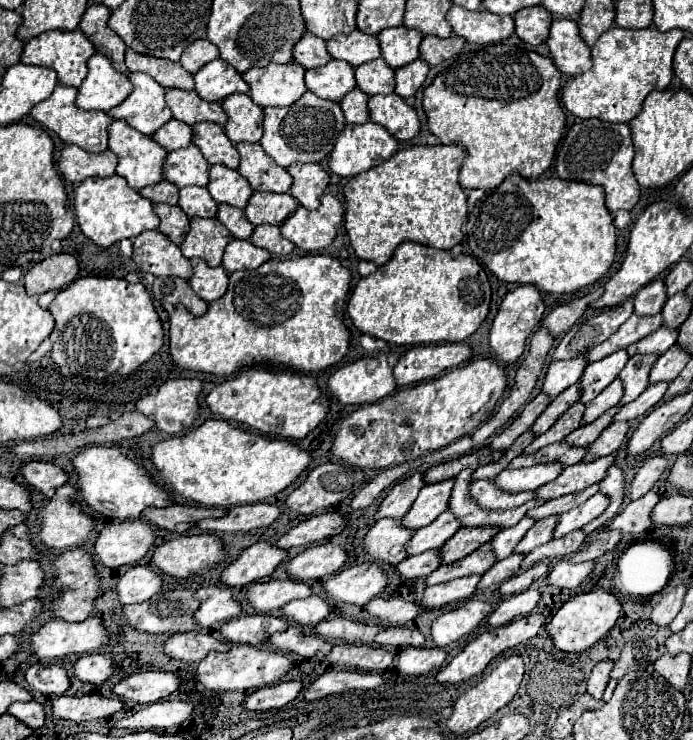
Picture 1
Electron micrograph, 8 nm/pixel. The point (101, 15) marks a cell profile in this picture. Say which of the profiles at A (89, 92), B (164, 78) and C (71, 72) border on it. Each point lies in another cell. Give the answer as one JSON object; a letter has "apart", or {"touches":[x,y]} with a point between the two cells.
{"A":{"touches":[111,63]},"B":{"touches":[124,61]},"C":{"touches":[87,38]}}

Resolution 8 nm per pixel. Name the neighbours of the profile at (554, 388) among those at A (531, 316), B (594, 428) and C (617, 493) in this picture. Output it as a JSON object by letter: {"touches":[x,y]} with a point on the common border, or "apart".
{"A":"apart","B":"apart","C":"apart"}

